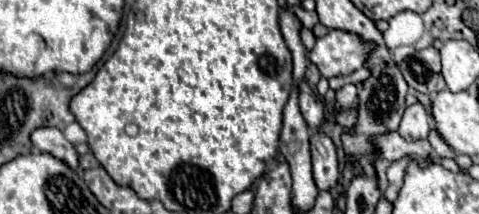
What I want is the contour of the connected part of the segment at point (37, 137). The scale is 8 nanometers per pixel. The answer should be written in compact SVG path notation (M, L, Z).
M38 128L32 132L30 140L36 146L36 150L48 152L54 158L62 160L64 164L68 164L72 170L78 170L78 156L80 154L76 152L76 146L70 144L58 128Z

